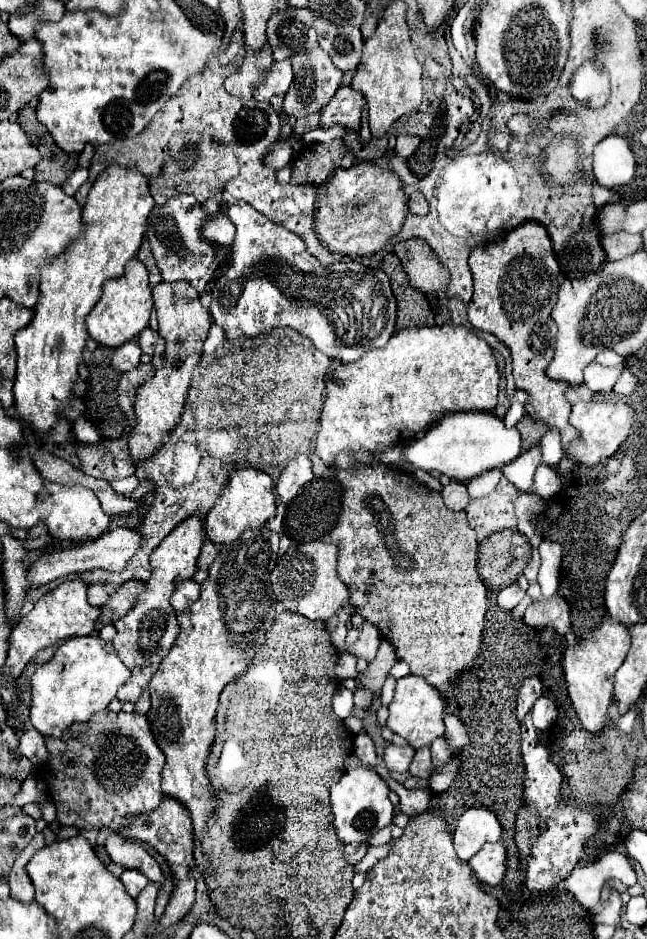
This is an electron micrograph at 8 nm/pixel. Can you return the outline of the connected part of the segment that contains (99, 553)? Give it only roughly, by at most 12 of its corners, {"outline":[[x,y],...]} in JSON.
{"outline":[[115,528],[27,570],[27,586],[87,570],[121,572],[139,532]]}

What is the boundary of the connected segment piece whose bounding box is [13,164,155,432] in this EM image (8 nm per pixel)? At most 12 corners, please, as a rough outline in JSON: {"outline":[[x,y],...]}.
{"outline":[[109,166],[15,334],[17,416],[65,408],[103,282],[137,254],[145,174]]}

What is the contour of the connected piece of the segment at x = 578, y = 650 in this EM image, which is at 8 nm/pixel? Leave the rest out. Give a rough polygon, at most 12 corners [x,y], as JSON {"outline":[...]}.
{"outline":[[605,616],[593,638],[563,654],[567,694],[587,732],[599,732],[629,626]]}

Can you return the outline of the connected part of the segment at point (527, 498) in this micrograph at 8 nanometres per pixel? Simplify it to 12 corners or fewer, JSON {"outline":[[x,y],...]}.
{"outline":[[519,494],[515,500],[517,528],[533,548],[541,534],[533,528],[543,510],[537,494]]}

